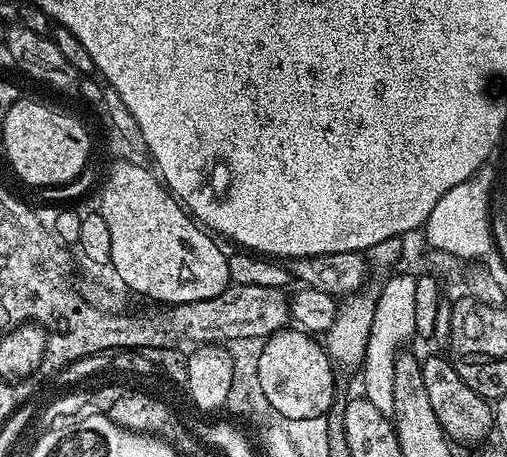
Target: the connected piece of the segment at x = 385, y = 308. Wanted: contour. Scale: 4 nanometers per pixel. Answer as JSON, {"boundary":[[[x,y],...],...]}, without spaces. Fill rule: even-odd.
{"boundary":[[[397,273],[385,281],[381,290],[376,290],[374,303],[374,318],[371,319],[370,335],[367,337],[364,362],[360,366],[361,385],[365,388],[363,397],[370,401],[376,410],[381,411],[387,418],[392,418],[395,411],[395,359],[397,354],[406,348],[409,340],[415,337],[415,283],[417,277],[409,273]]]}

